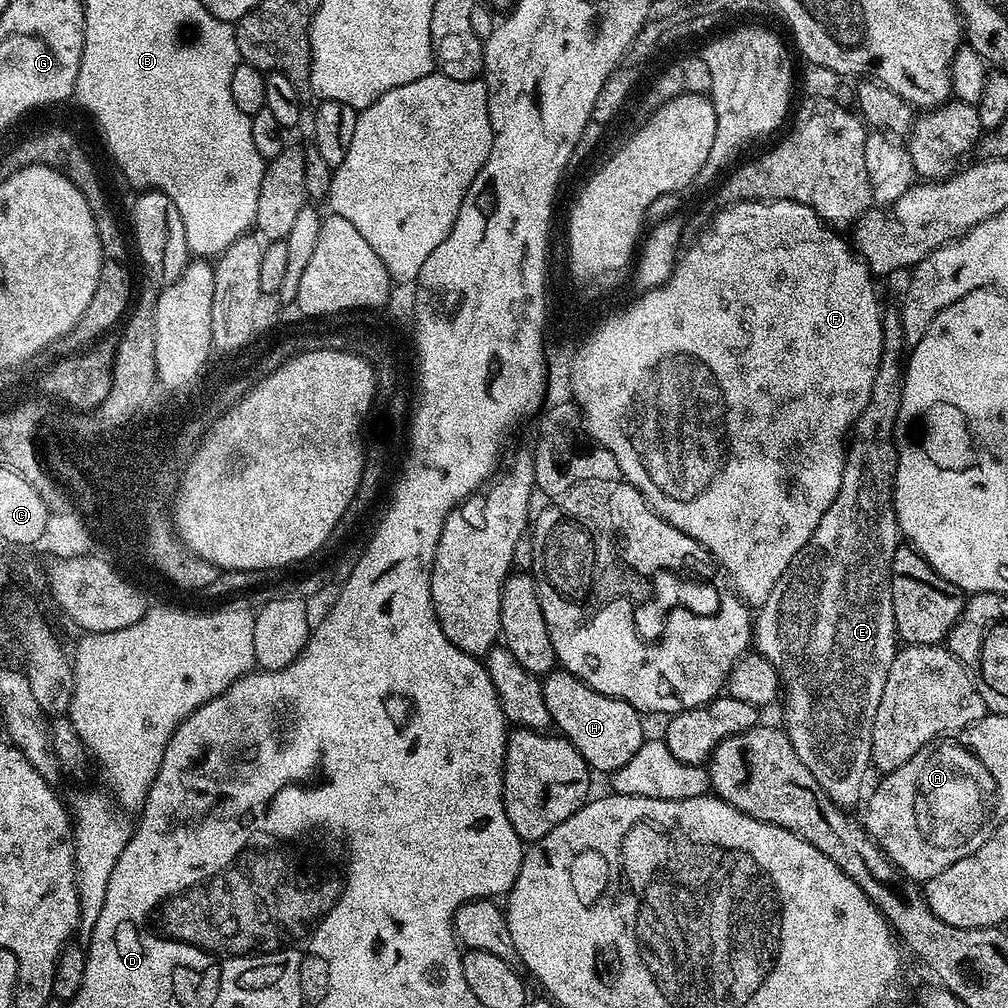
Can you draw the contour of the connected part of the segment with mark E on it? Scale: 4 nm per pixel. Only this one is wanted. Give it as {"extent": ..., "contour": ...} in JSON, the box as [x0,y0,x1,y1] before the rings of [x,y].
{"extent":[754,348,903,810],"contour":[[[884,348],[870,402],[866,402],[866,410],[856,419],[846,448],[838,498],[834,498],[830,510],[822,514],[822,522],[818,522],[806,546],[792,559],[786,574],[778,578],[778,586],[770,590],[770,598],[759,605],[754,620],[755,651],[765,656],[780,674],[782,704],[784,700],[782,727],[794,746],[794,754],[802,758],[806,770],[814,774],[814,782],[818,782],[842,810],[852,810],[860,800],[864,775],[872,764],[874,714],[878,714],[878,702],[882,702],[882,690],[898,651],[892,559],[902,540],[900,523],[896,521],[894,489],[896,419],[903,383],[902,352]]]}

